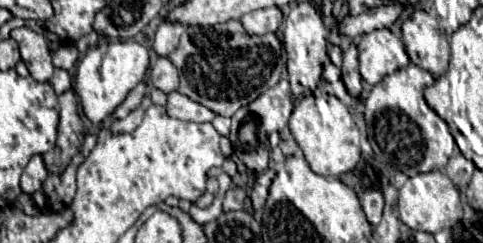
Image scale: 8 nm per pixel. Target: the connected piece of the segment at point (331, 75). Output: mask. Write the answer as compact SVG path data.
M327 61L323 66L322 77L327 82L334 83L341 79L341 69Z

